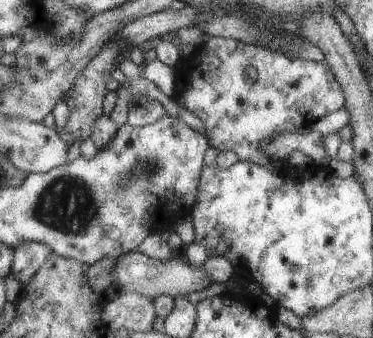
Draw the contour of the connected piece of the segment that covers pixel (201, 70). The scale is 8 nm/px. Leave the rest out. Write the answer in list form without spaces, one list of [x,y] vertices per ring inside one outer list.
[[[210,36],[208,42],[200,44],[182,59],[176,71],[175,89],[171,99],[203,121],[213,147],[219,151],[234,151],[239,160],[260,166],[268,166],[273,160],[262,148],[268,138],[284,132],[299,133],[308,130],[313,122],[347,106],[343,85],[326,61],[289,58],[283,52],[236,39]]]

